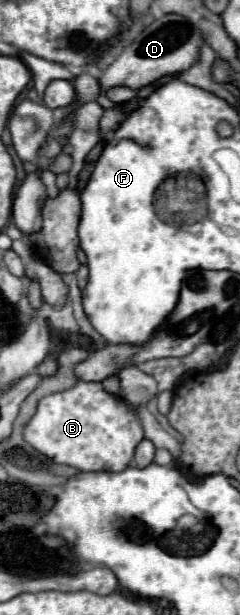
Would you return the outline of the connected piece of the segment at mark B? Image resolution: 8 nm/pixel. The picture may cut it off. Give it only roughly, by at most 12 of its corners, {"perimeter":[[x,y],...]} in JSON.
{"perimeter":[[101,383],[47,395],[23,437],[55,463],[123,471],[139,417]]}

